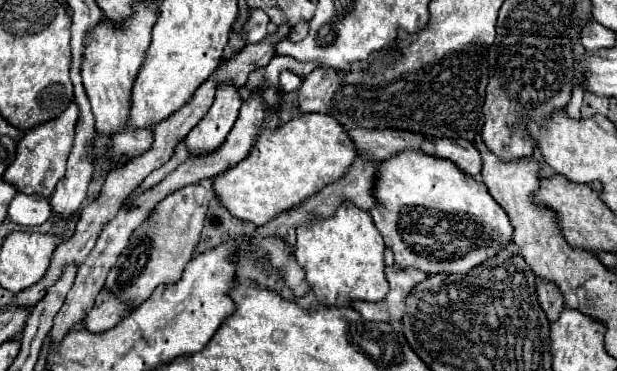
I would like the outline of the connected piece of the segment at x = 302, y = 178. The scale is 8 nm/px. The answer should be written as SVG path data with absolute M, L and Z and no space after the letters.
M304 113L284 125L266 127L242 163L214 177L214 193L234 217L262 227L278 213L342 179L354 159L354 143L334 117Z

